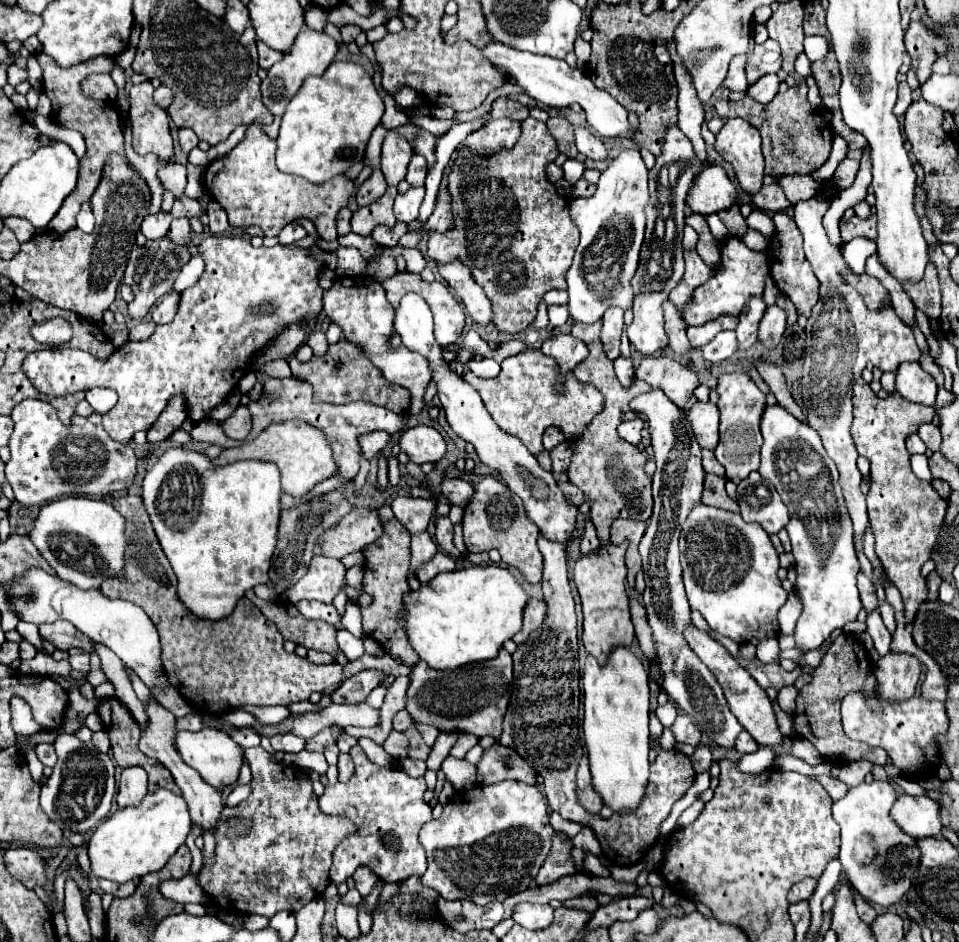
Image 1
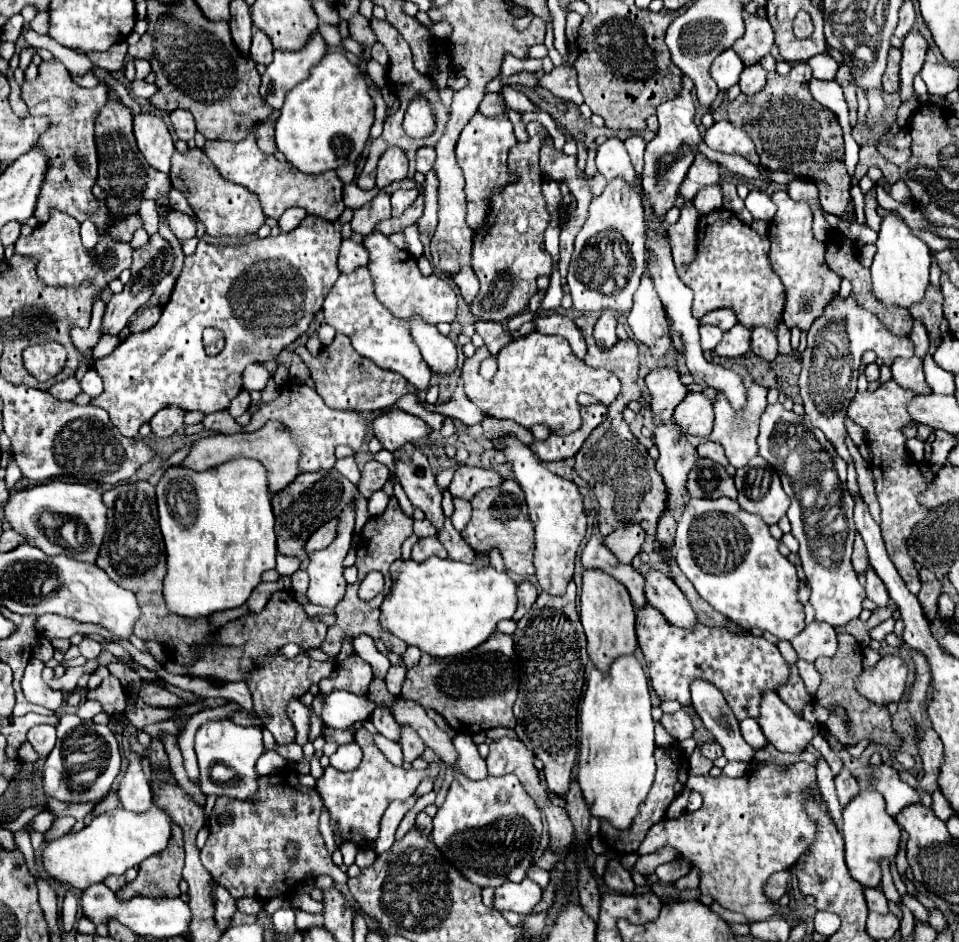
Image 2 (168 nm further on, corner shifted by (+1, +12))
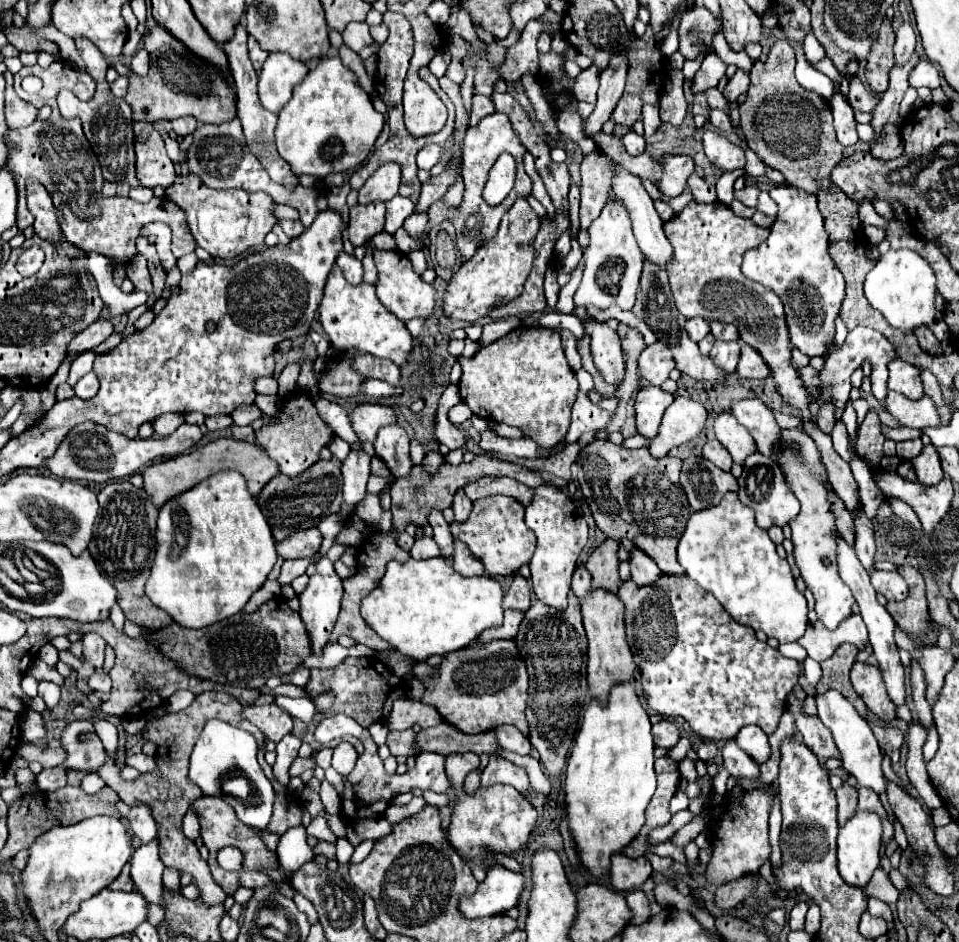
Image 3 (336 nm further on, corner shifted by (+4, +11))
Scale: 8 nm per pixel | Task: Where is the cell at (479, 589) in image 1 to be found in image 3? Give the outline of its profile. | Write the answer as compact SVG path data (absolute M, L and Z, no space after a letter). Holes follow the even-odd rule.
M443 557L425 561L409 559L407 563L391 561L387 565L387 571L379 581L377 589L373 589L373 595L365 597L361 605L361 615L375 629L375 633L385 641L389 641L399 653L417 661L425 661L431 655L445 655L449 651L465 649L487 627L499 625L503 621L501 603L503 603L503 587L499 585L497 579L489 575L463 577Z

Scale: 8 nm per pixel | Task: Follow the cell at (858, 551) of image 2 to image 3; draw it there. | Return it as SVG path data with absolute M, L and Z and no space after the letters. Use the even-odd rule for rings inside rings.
M835 493L829 495L829 501L831 501L831 509L835 513L835 523L837 523L837 529L839 529L841 537L853 547L853 543L855 543L855 525L853 525L853 519L851 519L849 511L845 509L845 505L841 505L841 499Z

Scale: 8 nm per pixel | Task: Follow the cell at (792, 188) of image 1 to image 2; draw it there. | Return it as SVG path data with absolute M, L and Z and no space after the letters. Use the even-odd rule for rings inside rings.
M700 144L700 152L718 162L720 166L728 168L732 174L740 174L740 176L746 176L746 178L758 178L758 180L766 180L766 176L760 174L758 166L752 166L750 162L746 162L742 156L728 156L728 154L720 154L720 152L714 152L712 148L708 148L706 144Z

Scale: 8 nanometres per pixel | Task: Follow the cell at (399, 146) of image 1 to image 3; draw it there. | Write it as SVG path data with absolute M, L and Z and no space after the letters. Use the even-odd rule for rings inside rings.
M385 163L381 165L359 189L359 203L371 203L371 201L389 201L397 195L401 183L401 167L397 163Z

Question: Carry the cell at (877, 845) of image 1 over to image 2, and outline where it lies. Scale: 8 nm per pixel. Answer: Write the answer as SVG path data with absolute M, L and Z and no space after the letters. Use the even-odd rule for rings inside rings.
M868 788L860 792L842 812L844 822L842 822L842 836L844 836L844 858L846 866L856 882L862 886L876 888L880 886L882 870L880 870L880 858L894 860L898 844L900 844L900 828L896 820L886 812L884 808L884 798L880 792L874 788Z

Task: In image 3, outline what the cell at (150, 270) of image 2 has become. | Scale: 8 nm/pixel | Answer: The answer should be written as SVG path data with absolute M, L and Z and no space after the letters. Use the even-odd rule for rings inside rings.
M99 319L93 325L89 325L87 329L83 329L81 333L77 333L77 337L73 337L73 341L69 345L69 353L89 351L89 349L97 347L99 343L103 343L111 333L113 333L113 323Z

